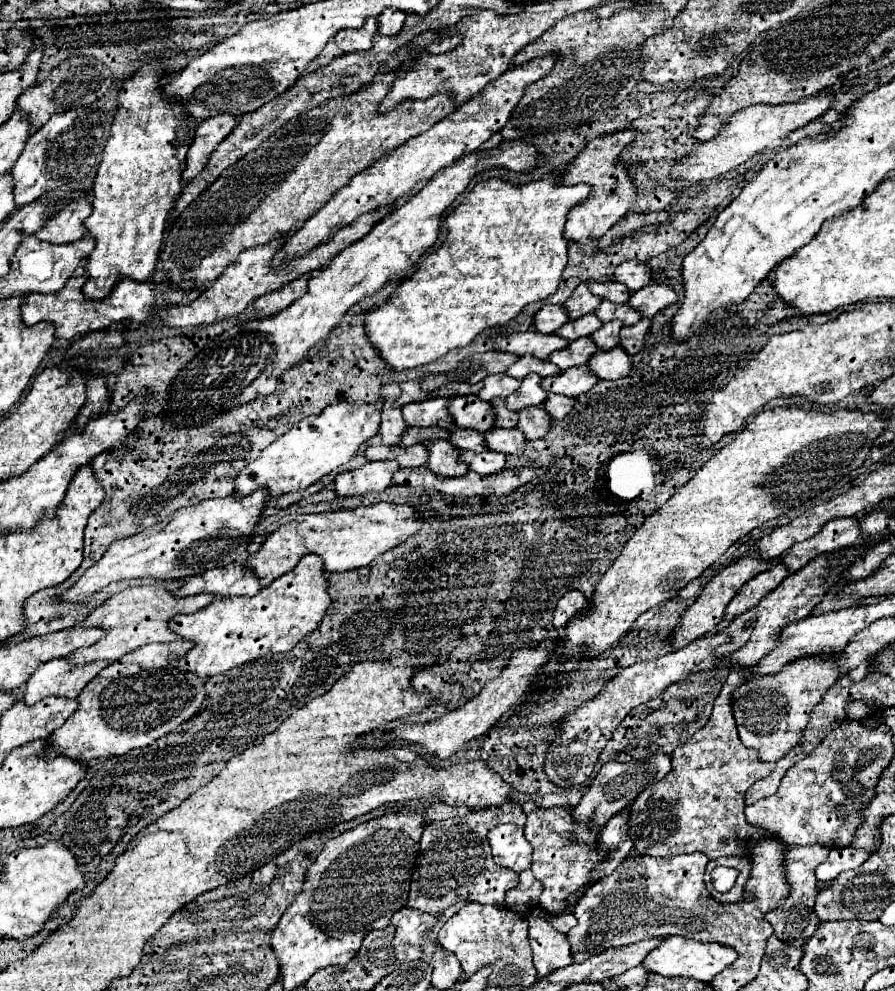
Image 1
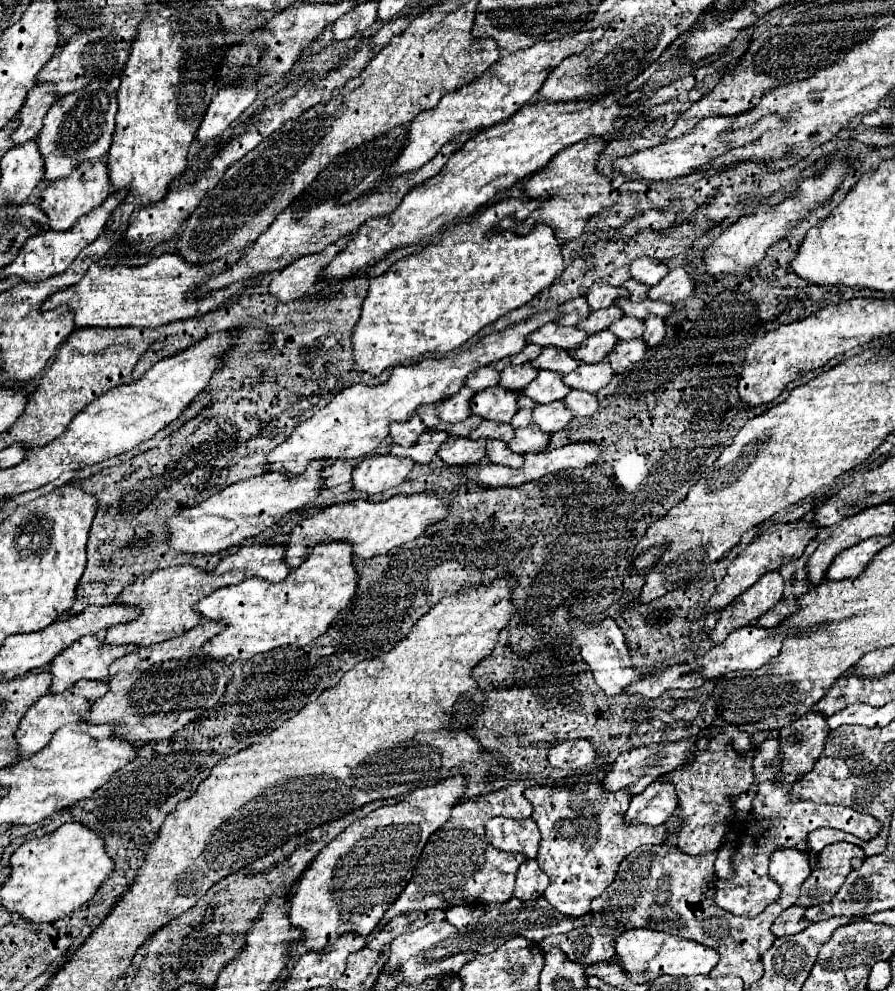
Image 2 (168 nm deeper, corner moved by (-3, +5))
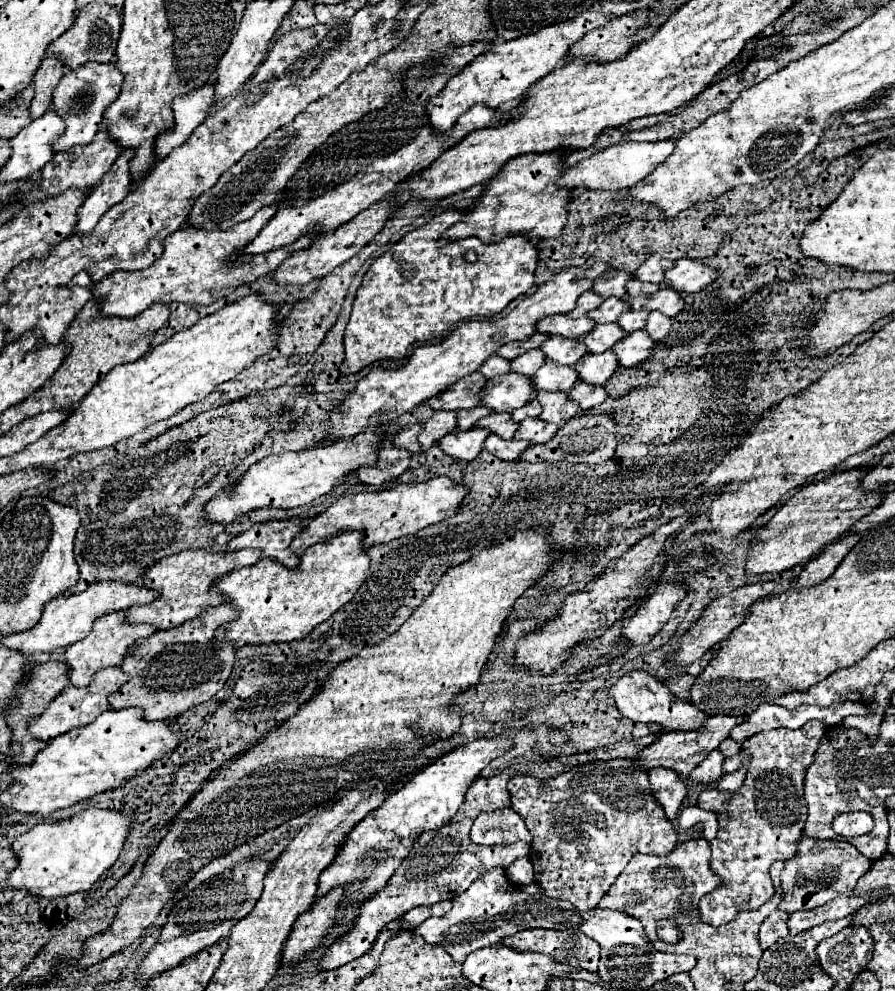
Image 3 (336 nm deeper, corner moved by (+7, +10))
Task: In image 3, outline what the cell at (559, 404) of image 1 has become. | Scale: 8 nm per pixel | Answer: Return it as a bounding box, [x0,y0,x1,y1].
[569,382,607,410]

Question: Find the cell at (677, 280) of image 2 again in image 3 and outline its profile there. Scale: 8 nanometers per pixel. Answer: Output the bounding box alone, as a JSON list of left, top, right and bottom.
[665,258,719,292]

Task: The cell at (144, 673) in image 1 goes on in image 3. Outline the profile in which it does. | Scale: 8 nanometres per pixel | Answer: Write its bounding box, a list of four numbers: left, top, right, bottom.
[109,604,239,720]

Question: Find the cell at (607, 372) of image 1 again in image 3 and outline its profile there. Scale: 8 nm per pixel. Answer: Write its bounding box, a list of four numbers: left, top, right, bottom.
[613,330,655,366]

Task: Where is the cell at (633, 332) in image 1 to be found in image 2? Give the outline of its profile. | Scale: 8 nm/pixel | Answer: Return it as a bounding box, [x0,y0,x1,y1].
[643,317,665,347]

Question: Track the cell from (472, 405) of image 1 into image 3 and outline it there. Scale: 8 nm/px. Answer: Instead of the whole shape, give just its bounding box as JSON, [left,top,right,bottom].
[481,372,537,412]

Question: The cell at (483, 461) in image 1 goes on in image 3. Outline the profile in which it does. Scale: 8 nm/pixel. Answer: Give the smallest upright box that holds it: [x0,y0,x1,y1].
[485,434,529,462]

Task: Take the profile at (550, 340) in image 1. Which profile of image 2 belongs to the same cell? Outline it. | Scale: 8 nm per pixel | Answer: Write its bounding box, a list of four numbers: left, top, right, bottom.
[529,323,587,349]

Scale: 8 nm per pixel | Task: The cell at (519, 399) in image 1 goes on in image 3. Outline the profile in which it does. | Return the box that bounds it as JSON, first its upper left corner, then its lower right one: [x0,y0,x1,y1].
[533,362,579,390]

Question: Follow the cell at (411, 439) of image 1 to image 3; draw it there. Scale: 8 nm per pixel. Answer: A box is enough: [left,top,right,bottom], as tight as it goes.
[459,406,493,430]

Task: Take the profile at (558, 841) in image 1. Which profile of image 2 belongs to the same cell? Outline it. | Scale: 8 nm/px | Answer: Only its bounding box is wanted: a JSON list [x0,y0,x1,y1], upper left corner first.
[525,777,665,917]

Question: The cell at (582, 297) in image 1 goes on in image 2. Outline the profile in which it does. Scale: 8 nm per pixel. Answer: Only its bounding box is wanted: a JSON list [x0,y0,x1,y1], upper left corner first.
[587,279,629,311]

